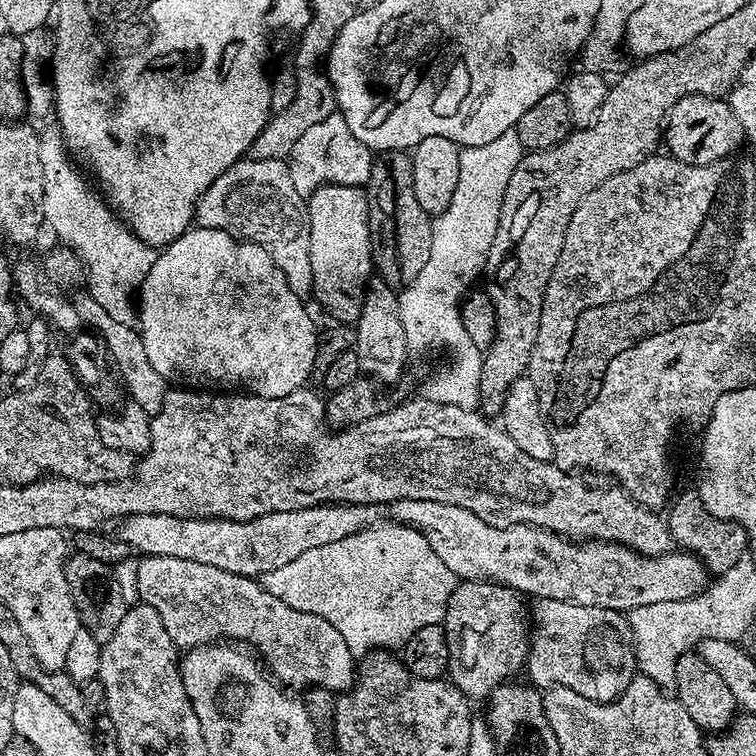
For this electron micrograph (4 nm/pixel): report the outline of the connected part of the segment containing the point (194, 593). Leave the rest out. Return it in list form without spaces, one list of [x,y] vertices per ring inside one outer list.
[[[144,556],[141,561],[141,564],[136,568],[136,592],[140,595],[137,597],[158,612],[158,618],[162,618],[162,626],[166,626],[166,634],[170,634],[170,638],[175,642],[177,649],[203,648],[217,642],[243,642],[249,649],[255,650],[258,653],[259,659],[266,665],[267,671],[281,685],[287,686],[289,689],[325,688],[331,692],[343,694],[349,691],[352,685],[356,683],[358,664],[350,654],[350,646],[346,646],[346,638],[342,638],[342,634],[338,634],[338,630],[334,630],[334,626],[330,626],[330,622],[326,622],[326,618],[318,618],[318,614],[310,614],[306,610],[294,610],[290,606],[286,606],[286,602],[274,598],[274,594],[266,591],[259,579],[230,574],[230,570],[218,570],[218,566],[206,566],[202,562],[194,562],[186,558],[174,558],[173,556]]]

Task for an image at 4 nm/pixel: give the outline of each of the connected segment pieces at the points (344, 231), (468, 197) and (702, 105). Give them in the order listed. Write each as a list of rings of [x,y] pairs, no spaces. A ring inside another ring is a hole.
[[[323,184],[306,200],[308,253],[312,271],[312,296],[334,321],[355,325],[364,305],[364,293],[373,275],[372,247],[368,230],[368,204],[360,188]]]
[[[515,130],[482,146],[460,148],[458,186],[454,186],[454,198],[450,198],[450,206],[432,220],[430,250],[422,270],[405,288],[399,289],[398,314],[409,353],[444,351],[452,355],[448,365],[438,369],[425,382],[422,392],[425,400],[439,404],[479,405],[482,352],[473,346],[466,328],[462,326],[460,304],[475,285],[472,283],[481,279],[498,230],[506,182],[510,182],[510,174],[514,174],[525,152]]]
[[[687,96],[678,101],[666,117],[662,140],[666,148],[668,144],[667,155],[681,164],[724,162],[745,143],[742,122],[738,122],[727,99],[715,96]]]

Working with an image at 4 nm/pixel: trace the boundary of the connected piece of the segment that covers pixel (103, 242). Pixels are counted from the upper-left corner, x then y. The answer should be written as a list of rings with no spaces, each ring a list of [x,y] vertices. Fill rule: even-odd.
[[[52,132],[40,136],[45,225],[52,227],[53,234],[60,239],[57,241],[71,248],[83,271],[88,271],[86,290],[94,302],[98,302],[110,318],[122,322],[122,326],[133,326],[138,320],[138,293],[146,274],[150,274],[150,266],[154,266],[157,249],[138,239],[108,207],[103,195],[84,181],[85,173],[75,168],[77,165],[70,159],[63,139]]]

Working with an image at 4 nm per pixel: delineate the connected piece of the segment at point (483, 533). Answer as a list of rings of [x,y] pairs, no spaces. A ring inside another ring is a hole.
[[[399,500],[397,504],[391,505],[390,512],[395,523],[407,524],[408,527],[419,530],[426,538],[430,550],[434,550],[440,561],[460,580],[486,580],[493,584],[505,584],[525,597],[536,596],[537,601],[574,602],[578,606],[598,606],[627,614],[632,608],[653,605],[654,602],[694,598],[710,584],[710,573],[697,556],[680,550],[665,552],[663,556],[644,556],[625,544],[573,542],[529,524],[495,528],[470,514],[470,510],[429,500]]]

